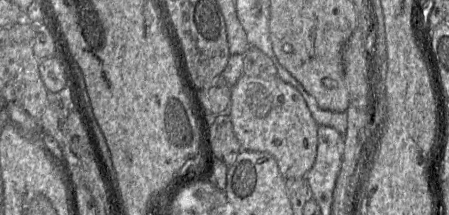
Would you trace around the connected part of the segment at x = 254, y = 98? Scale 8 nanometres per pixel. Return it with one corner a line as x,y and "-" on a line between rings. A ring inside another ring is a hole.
243,74
231,87
229,116
233,132
242,150
267,152
272,155
285,179
305,178
314,165
318,146
318,124
313,119
301,93
281,80
278,75
272,78
261,78

